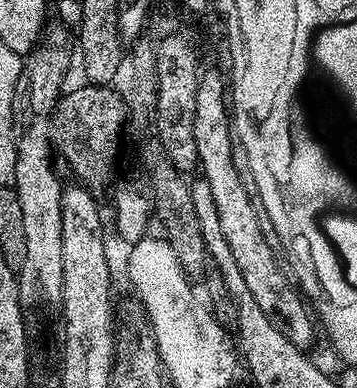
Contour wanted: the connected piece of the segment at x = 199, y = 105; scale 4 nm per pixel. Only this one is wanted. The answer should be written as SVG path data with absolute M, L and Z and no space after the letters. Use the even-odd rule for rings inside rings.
M205 69L201 73L198 96L194 100L194 144L198 144L199 169L204 169L202 180L210 184L214 205L218 208L218 220L222 220L222 233L226 236L226 244L230 244L230 252L234 252L234 260L238 260L238 269L246 280L246 288L250 288L254 300L258 300L258 308L262 308L268 319L283 329L284 335L295 346L308 348L312 342L313 315L301 291L294 285L289 271L280 267L280 262L264 235L264 226L260 223L261 211L254 201L253 191L245 179L245 183L240 179L240 170L232 163L234 135L230 106L226 101L226 82L225 79L224 82L220 79L221 71L213 69Z

